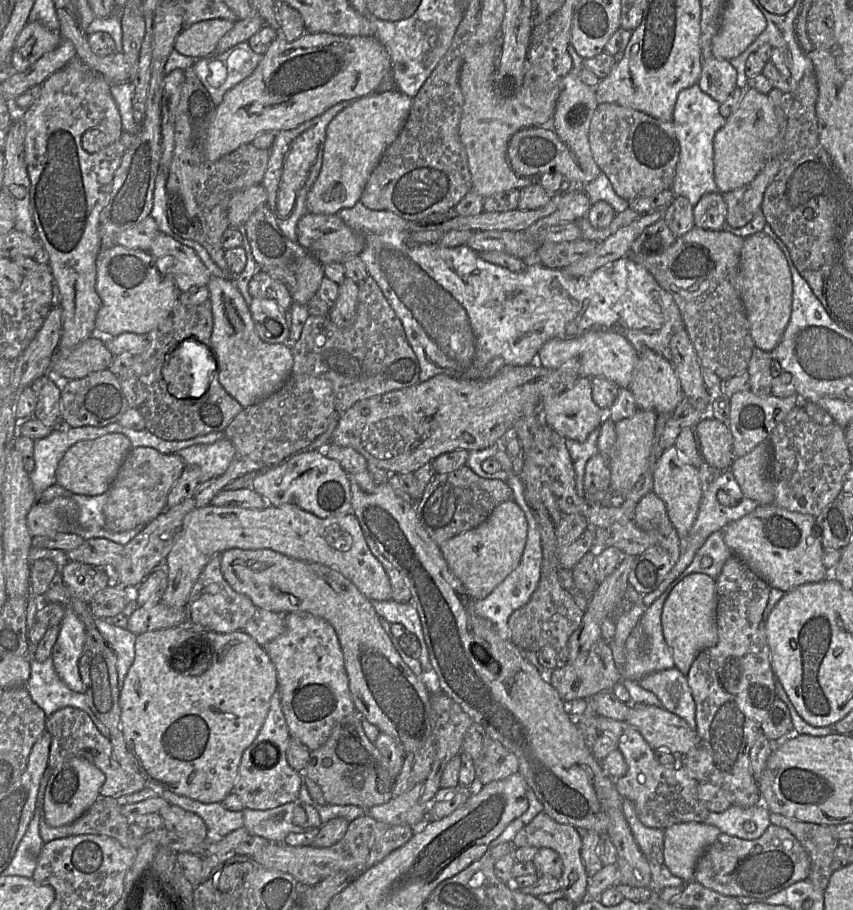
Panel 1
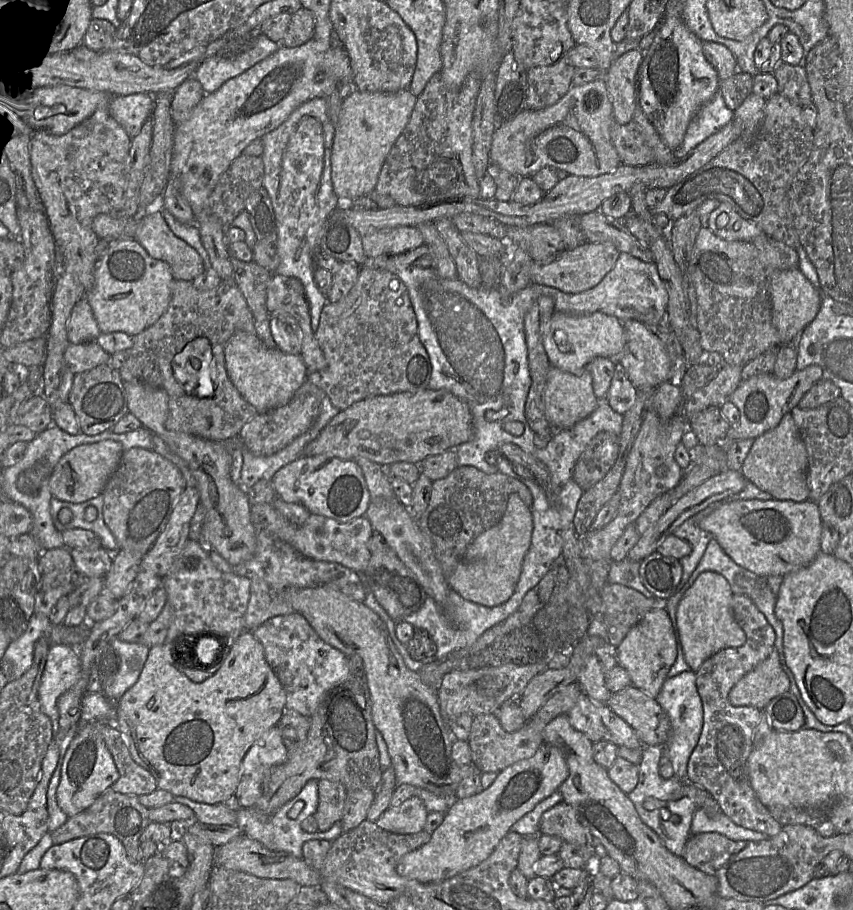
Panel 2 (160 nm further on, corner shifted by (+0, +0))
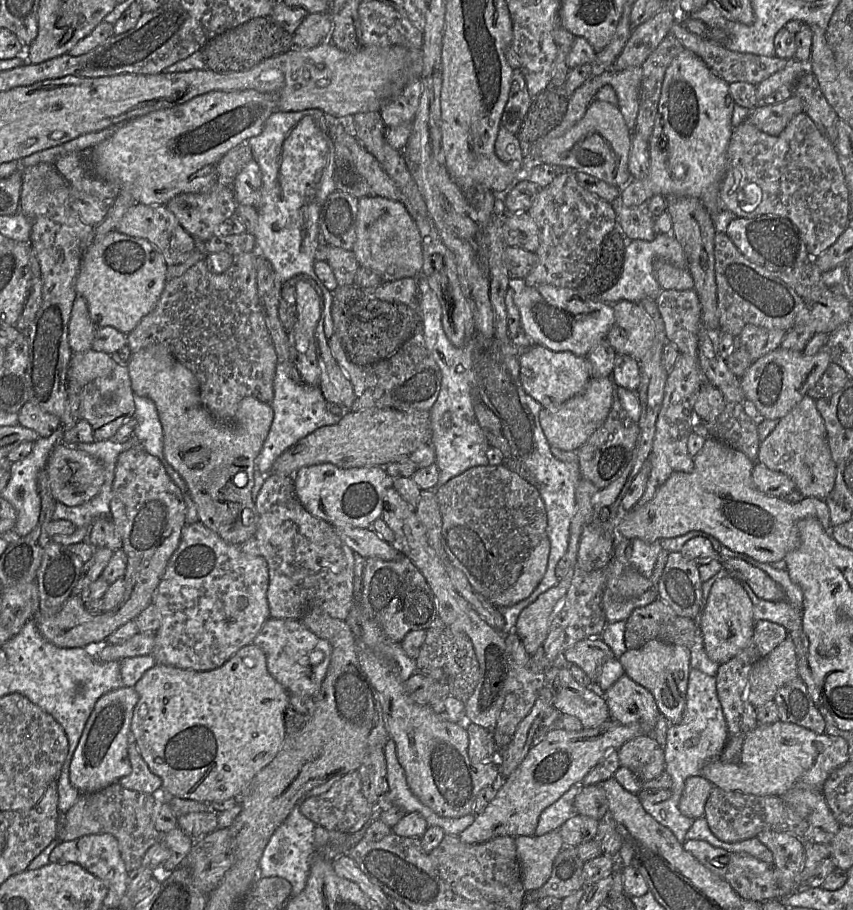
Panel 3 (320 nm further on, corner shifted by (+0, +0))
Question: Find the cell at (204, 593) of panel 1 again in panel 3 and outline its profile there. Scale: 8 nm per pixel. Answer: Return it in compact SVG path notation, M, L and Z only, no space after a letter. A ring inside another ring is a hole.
M269 473L255 500L256 509L259 515L258 525L255 534L240 546L242 552L263 557L268 565L269 585L267 589L267 601L271 618L300 619L311 607L319 607L333 618L346 620L354 606L354 552L342 541L334 526L329 522L311 515L300 503L296 496L293 477Z

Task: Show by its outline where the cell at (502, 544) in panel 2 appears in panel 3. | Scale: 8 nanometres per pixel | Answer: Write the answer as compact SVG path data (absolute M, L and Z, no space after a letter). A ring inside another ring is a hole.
M544 537L528 554L515 584L487 600L497 608L506 608L528 598L545 575L549 551L549 540Z

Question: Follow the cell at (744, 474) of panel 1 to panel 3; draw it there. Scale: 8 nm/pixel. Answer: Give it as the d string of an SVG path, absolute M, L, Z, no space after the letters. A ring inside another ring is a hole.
M806 394L779 420L775 429L760 443L757 463L789 476L802 497L826 499L834 488L837 464L831 456L825 423L815 399Z

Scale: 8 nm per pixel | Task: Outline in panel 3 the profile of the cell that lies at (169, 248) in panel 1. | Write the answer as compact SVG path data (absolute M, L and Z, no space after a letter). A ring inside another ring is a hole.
M134 203L123 215L115 230L131 237L146 239L155 245L163 255L167 266L183 263L196 249L193 236L182 228L166 205Z

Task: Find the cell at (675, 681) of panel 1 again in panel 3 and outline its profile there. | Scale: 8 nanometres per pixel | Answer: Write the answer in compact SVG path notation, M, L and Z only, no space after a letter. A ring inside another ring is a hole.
M691 668L689 671L689 677L688 677L688 684L687 684L687 691L686 691L686 706L685 706L685 710L684 710L684 715L683 718L681 720L680 723L675 724L675 725L669 725L668 729L667 729L667 733L666 733L666 743L664 746L664 753L665 753L665 771L669 774L669 776L671 777L672 780L672 785L671 785L671 796L661 802L658 803L653 803L651 802L651 804L656 804L656 805L660 805L663 804L662 809L659 810L659 816L660 816L660 823L661 825L667 827L668 829L670 829L672 831L672 833L674 834L674 836L676 837L676 839L679 841L679 843L684 843L685 841L685 835L688 831L688 829L692 826L694 819L687 817L685 815L683 815L680 810L679 810L679 801L681 798L681 795L683 793L684 790L684 786L685 786L685 781L688 777L692 777L692 776L701 776L701 770L702 768L710 761L714 760L723 750L724 746L726 745L727 741L729 739L729 733L728 733L728 729L727 729L727 723L723 714L723 710L722 710L722 706L721 703L719 701L718 695L717 695L717 688L716 688L716 679L713 676L710 676L708 674L705 674L704 672L695 669L695 668Z

